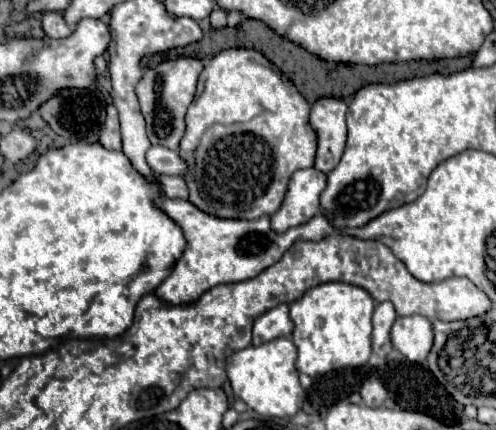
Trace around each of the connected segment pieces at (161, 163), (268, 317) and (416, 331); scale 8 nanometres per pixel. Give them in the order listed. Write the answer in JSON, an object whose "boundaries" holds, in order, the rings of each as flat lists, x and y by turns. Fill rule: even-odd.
{"boundaries":[[[151,146,151,150,147,152,147,164,155,174,163,176,183,178,183,172,187,172,187,164,183,164,183,158,177,152,163,146]],[[279,304,271,310,267,310,265,314,261,314,255,324,253,324,253,344,259,346,267,340,285,336,289,338,293,332,293,320,289,316,289,306,287,304]],[[421,314,399,316,391,328,393,346,411,362,425,362,433,344,433,324]]]}

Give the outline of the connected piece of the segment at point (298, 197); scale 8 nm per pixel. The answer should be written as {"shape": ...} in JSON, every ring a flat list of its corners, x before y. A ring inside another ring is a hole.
{"shape":[[315,168,295,172,281,208,271,216,271,228,275,232,285,232,287,228,301,226,319,214,319,196,325,184,327,176]]}

